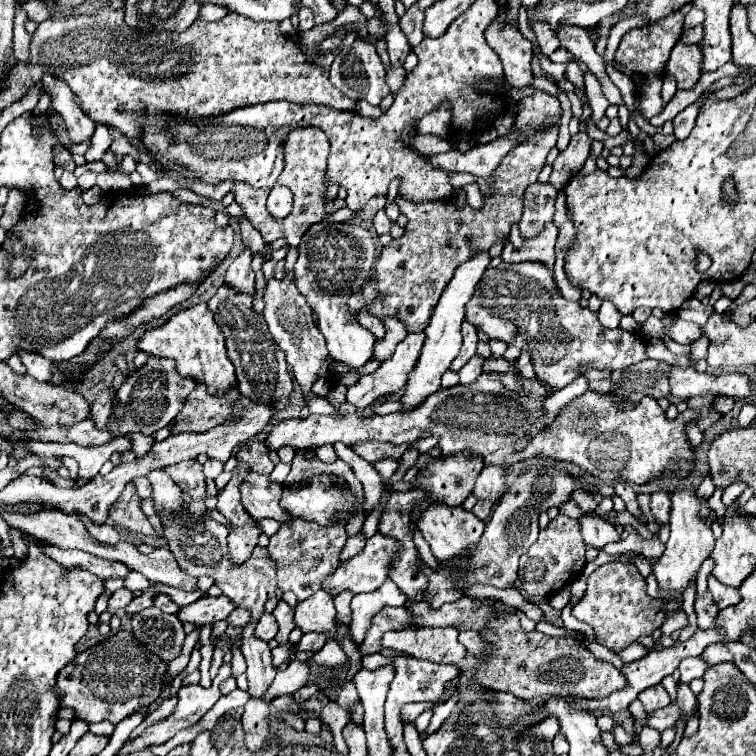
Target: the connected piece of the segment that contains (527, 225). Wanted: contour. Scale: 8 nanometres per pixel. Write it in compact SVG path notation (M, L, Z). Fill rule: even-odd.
M532 184L526 188L524 198L524 214L520 220L520 232L522 236L534 238L542 228L554 220L554 202L556 202L558 190L552 188L552 184Z

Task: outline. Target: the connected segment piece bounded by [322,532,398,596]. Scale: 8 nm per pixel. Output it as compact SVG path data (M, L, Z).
M376 532L366 542L362 552L340 564L336 572L324 580L322 588L330 596L336 596L342 590L360 594L380 588L380 584L384 584L388 578L386 568L390 568L390 552L394 552L394 548L398 548L398 544L394 544L390 536L382 536L380 532Z

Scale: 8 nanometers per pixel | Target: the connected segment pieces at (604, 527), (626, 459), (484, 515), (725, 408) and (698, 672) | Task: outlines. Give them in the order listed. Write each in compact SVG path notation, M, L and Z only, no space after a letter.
M584 514L578 518L578 522L580 522L580 532L582 532L582 538L586 544L602 548L608 542L620 540L616 528L596 514Z
M588 390L566 404L566 408L562 408L562 412L552 420L550 428L542 428L542 432L530 440L522 450L522 456L518 456L518 462L536 456L568 460L604 480L604 484L644 484L648 478L660 476L666 470L686 476L694 460L684 432L688 420L696 420L696 412L684 410L676 420L668 420L664 410L650 396L632 404L628 400L614 402L614 396L610 394Z
M478 500L472 512L474 512L476 516L480 516L482 520L488 520L488 516L490 516L492 508L494 508L494 502L492 502L492 500L484 500L484 502L482 502L482 500Z
M718 396L718 398L714 398L714 402L712 402L712 408L714 408L718 414L730 412L732 406L734 406L734 400L732 400L732 398L726 398L726 396Z
M686 658L686 660L682 660L680 666L678 666L678 670L680 670L680 684L682 682L688 684L694 678L702 678L706 668L708 668L708 664L702 662L700 658Z

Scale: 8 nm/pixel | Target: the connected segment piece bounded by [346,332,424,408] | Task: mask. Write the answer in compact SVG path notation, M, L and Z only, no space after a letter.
M422 332L408 334L392 354L376 372L362 376L354 386L348 388L346 400L356 408L370 406L382 394L394 394L406 384L406 376L410 368L414 368L414 360L418 360L422 352Z

